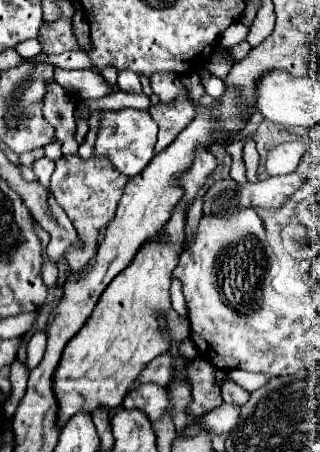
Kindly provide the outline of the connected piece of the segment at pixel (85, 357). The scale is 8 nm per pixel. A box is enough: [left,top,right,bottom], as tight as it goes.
[53,149,217,427]

